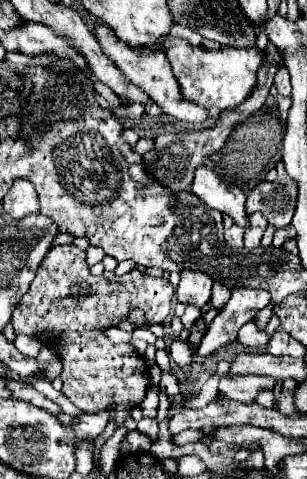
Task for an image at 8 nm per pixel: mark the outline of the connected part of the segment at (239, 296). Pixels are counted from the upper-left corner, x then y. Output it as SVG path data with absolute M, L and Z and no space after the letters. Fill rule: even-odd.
M236 287L230 301L220 309L220 313L210 323L208 333L202 337L202 343L196 349L196 357L208 357L226 343L236 341L238 329L256 317L260 309L270 303L270 291L256 291L246 287Z

